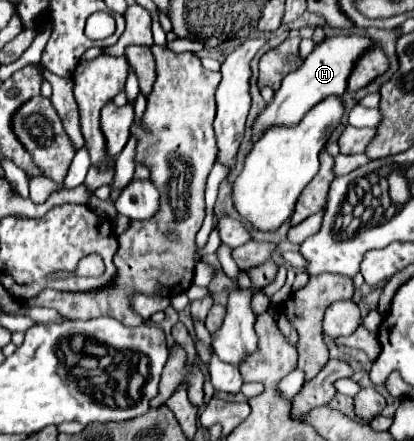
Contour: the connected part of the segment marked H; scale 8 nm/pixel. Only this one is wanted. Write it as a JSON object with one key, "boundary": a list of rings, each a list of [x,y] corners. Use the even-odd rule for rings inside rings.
{"boundary":[[[334,36],[324,40],[320,46],[312,50],[312,54],[302,62],[302,66],[294,72],[290,72],[284,80],[282,86],[276,90],[274,98],[266,108],[258,114],[258,118],[252,124],[252,144],[272,126],[296,126],[312,106],[322,102],[328,96],[340,96],[346,90],[346,80],[348,74],[352,72],[352,66],[356,58],[366,50],[372,48],[374,44],[368,38],[362,36]]]}

